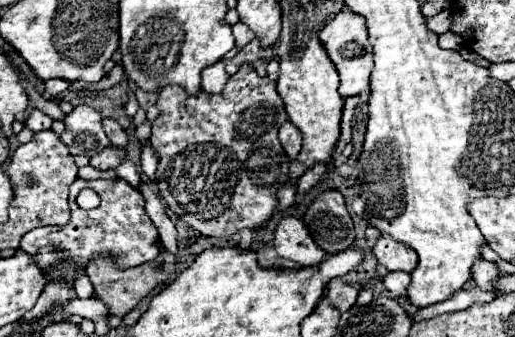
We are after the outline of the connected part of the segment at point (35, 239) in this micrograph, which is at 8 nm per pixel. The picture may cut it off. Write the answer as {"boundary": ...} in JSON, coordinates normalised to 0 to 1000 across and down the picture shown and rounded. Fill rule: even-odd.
{"boundary":[[[146,531],[134,567],[134,602],[138,602],[138,650],[126,668],[64,680],[41,709],[37,727],[52,757],[64,763],[64,774],[76,786],[91,834],[122,828],[134,852],[142,852],[150,810],[165,804],[173,774],[200,751],[212,751],[231,798],[274,786],[282,774],[301,769],[313,751],[305,674],[278,620],[282,591],[243,531],[188,531],[188,537]],[[165,555],[177,555],[196,585],[196,608],[188,620],[161,626],[146,602],[150,573]]]}

